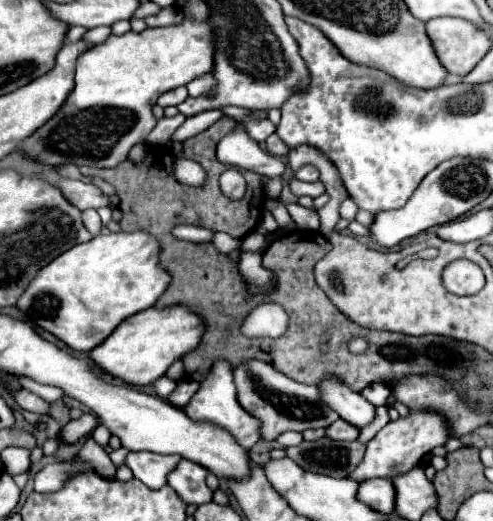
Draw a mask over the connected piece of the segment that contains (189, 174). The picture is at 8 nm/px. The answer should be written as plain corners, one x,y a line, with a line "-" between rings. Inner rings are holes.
177,160
175,164
175,178
181,184
189,186
201,186
205,182
205,170
193,160

